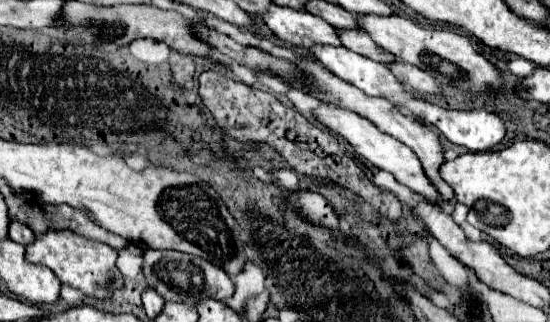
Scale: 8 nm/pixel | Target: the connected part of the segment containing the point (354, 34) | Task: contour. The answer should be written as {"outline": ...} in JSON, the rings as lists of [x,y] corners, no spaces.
{"outline":[[[338,29],[340,33],[340,39],[342,39],[342,45],[358,55],[364,55],[364,57],[370,57],[372,61],[378,61],[378,63],[384,63],[384,65],[390,65],[396,61],[394,55],[390,55],[388,51],[384,51],[382,47],[378,47],[370,35],[366,35],[366,31],[342,31]]]}

